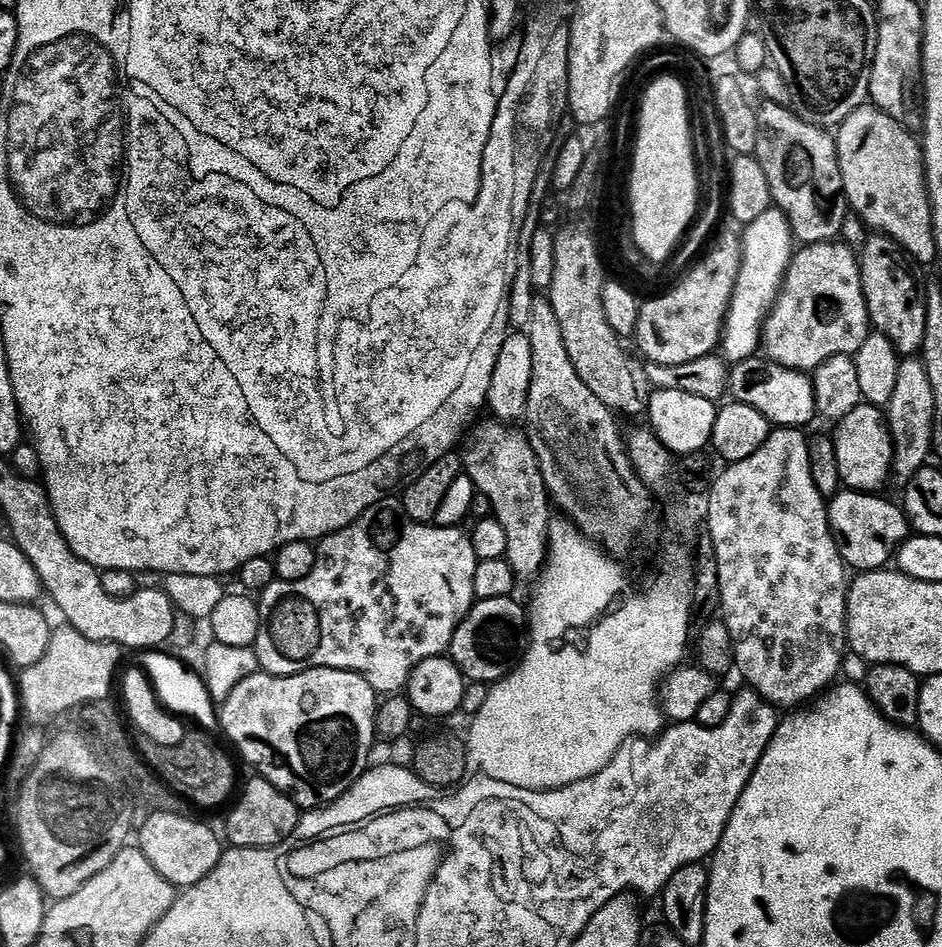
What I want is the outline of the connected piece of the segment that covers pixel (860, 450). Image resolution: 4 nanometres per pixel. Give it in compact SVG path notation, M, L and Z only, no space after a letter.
M861 404L844 420L839 421L837 432L834 432L836 453L838 454L838 470L840 482L845 489L853 492L881 491L880 487L894 472L892 460L892 434L888 431L885 413L877 405Z

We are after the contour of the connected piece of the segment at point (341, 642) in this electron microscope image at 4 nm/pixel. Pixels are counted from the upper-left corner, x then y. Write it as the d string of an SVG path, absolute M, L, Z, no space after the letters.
M388 498L374 505L373 508L366 509L350 526L325 536L319 541L316 549L314 570L310 570L306 578L298 582L277 579L259 597L260 629L254 647L261 669L269 676L293 676L315 668L337 668L347 672L357 672L359 676L364 676L366 682L370 682L370 686L378 694L396 694L407 689L410 674L423 660L443 656L451 649L456 627L463 622L476 600L474 570L478 561L474 554L471 535L467 531L462 531L459 527L440 528L432 524L414 522L405 514L403 503L399 499Z

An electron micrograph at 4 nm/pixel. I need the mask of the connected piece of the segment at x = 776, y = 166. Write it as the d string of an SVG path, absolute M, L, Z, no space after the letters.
M764 102L759 105L758 111L760 133L755 157L762 170L766 170L766 182L770 182L773 205L781 208L786 214L786 218L792 223L792 235L801 245L827 244L835 241L840 236L843 220L850 212L848 200L844 197L842 170L838 162L835 139L825 129L807 124L791 107L783 104Z

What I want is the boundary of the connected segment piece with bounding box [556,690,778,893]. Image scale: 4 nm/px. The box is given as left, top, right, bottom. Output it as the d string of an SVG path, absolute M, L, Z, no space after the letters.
M744 691L733 699L730 714L722 726L701 728L699 724L689 722L675 729L676 736L664 734L654 743L646 738L628 740L620 758L614 758L610 770L596 782L558 792L556 822L568 822L562 826L562 832L568 842L568 852L576 858L574 862L564 864L576 864L574 870L586 874L586 878L580 876L582 880L620 880L623 893L632 888L659 893L678 870L707 861L720 845L732 811L776 733L777 709L765 703L756 692Z

